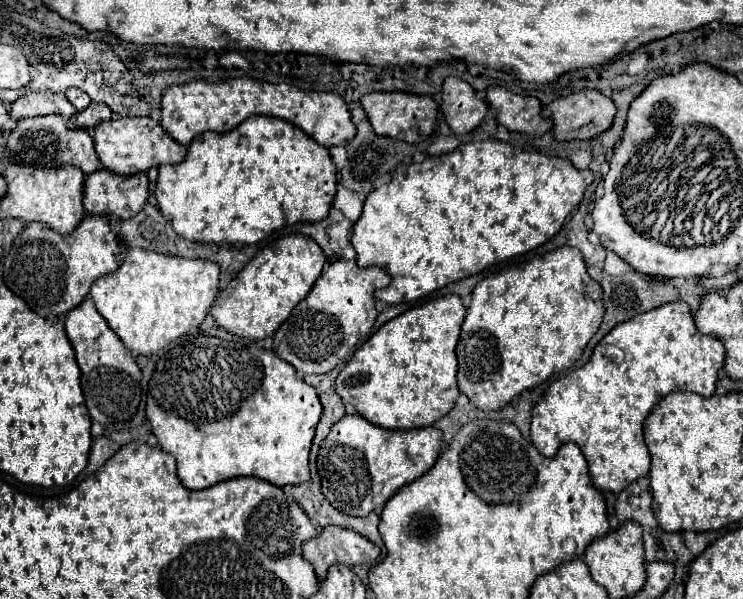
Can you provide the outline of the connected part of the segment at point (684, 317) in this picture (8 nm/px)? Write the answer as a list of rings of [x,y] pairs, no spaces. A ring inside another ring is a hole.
[[[662,304],[642,316],[636,316],[634,320],[628,320],[626,324],[614,326],[594,348],[594,354],[582,368],[550,384],[544,398],[532,408],[530,438],[538,452],[546,458],[552,458],[566,442],[578,444],[588,460],[594,486],[602,492],[622,492],[626,486],[636,482],[640,476],[648,476],[650,472],[650,454],[642,436],[642,424],[650,410],[674,390],[690,390],[700,396],[712,396],[718,380],[718,370],[722,366],[722,342],[696,330],[688,304]]]

